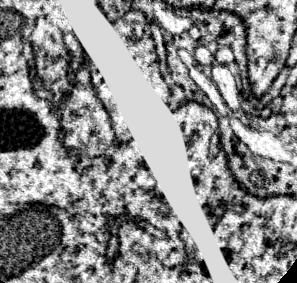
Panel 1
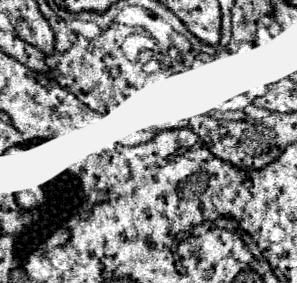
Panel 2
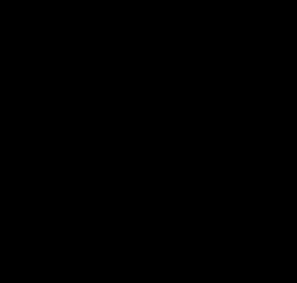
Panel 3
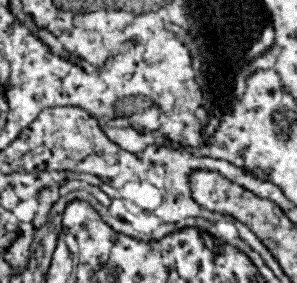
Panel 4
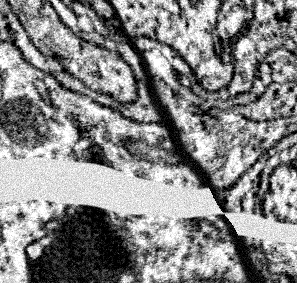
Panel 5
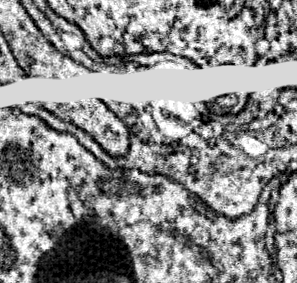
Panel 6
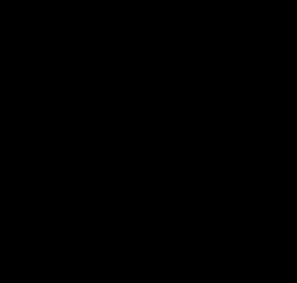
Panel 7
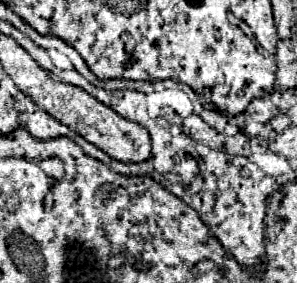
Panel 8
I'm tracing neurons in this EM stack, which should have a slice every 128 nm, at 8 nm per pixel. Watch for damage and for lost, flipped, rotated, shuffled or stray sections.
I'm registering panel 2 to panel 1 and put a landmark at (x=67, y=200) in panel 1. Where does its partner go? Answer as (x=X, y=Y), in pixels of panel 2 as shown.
(x=125, y=245)

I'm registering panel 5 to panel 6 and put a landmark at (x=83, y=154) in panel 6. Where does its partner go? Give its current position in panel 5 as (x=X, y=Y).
(x=97, y=115)

